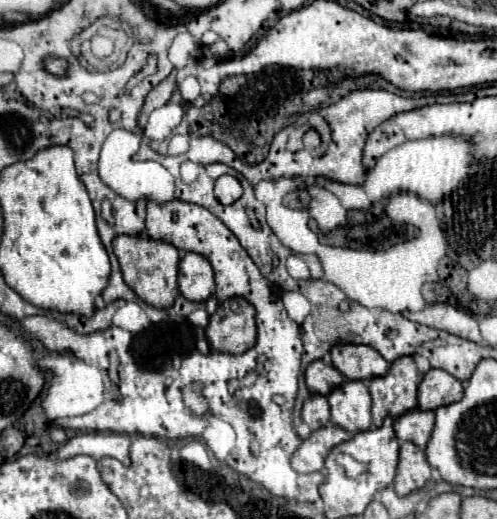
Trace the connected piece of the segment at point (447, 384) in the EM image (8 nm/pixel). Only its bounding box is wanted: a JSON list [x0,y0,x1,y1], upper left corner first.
[419,368,463,410]

